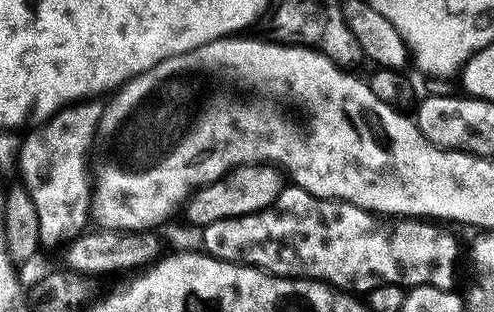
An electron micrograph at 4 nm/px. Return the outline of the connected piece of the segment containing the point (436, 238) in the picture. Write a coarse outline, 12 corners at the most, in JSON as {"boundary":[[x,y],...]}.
{"boundary":[[290,184],[201,227],[212,258],[350,292],[454,290],[458,244]]}

